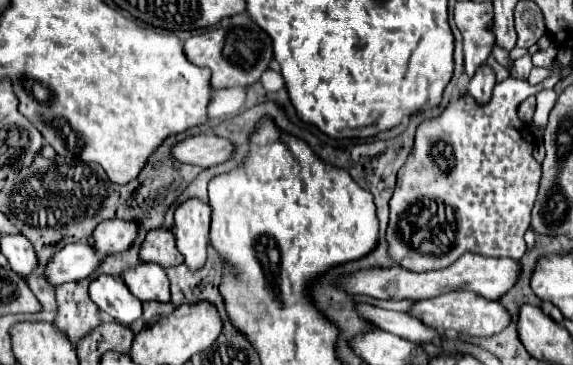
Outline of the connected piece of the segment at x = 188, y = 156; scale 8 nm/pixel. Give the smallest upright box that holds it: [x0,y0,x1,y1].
[171,134,233,166]

